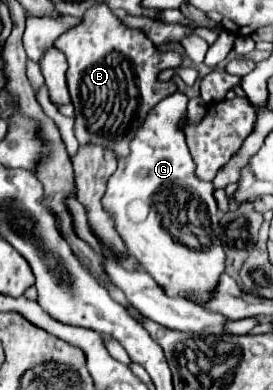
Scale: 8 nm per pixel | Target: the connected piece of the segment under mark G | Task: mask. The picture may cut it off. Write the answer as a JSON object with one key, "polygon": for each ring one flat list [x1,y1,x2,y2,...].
{"polygon":[[173,93,163,99,149,115,131,139,131,153,119,157,117,171,107,181,107,191,101,199,105,211,113,217,115,229,121,235,127,251,145,267,145,271,173,297,195,297,197,301,209,299,219,275,225,269,225,253,219,241,219,209,213,197,213,183,201,181,195,173,189,147,185,143,185,113,187,97]]}

